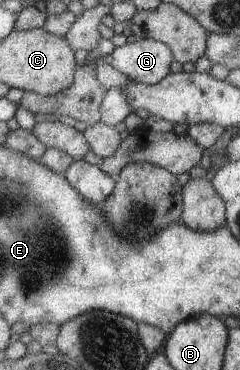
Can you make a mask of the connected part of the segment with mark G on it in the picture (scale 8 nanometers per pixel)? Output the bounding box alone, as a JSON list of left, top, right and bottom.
[108,38,172,84]

